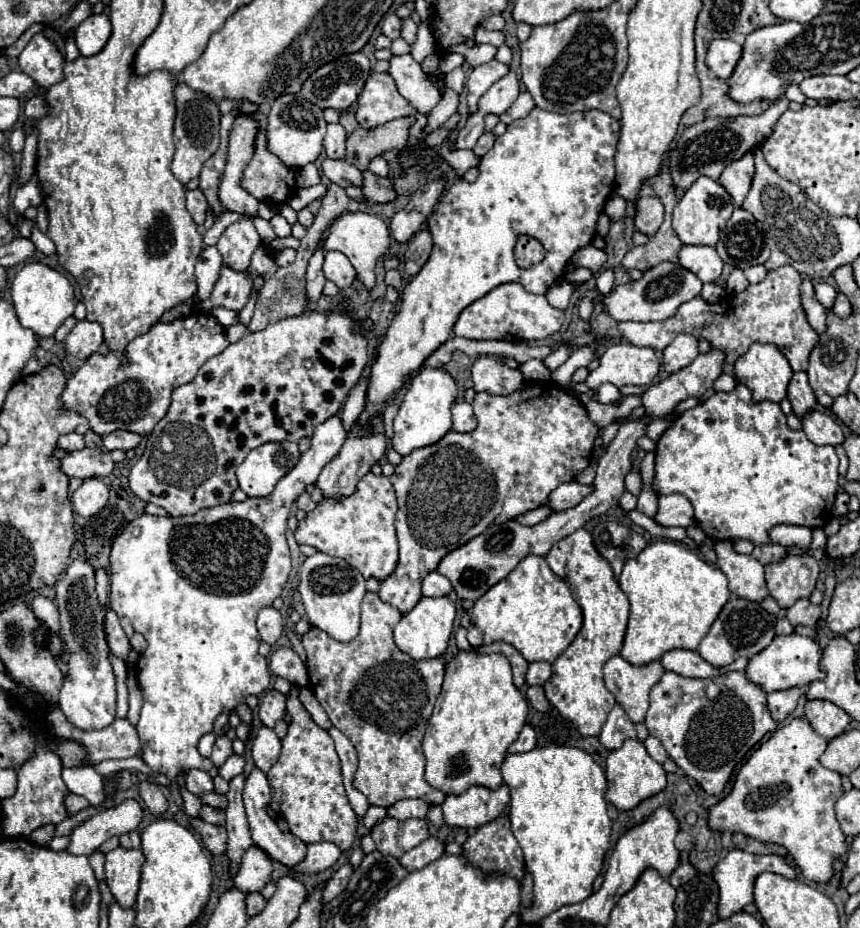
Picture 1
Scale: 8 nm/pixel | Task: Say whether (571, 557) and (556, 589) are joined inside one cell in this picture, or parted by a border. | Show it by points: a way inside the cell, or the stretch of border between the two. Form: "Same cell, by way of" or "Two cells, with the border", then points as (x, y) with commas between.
Two cells, with the border (545, 557), (552, 572), (567, 582), (574, 600), (582, 608), (583, 626), (573, 641)

